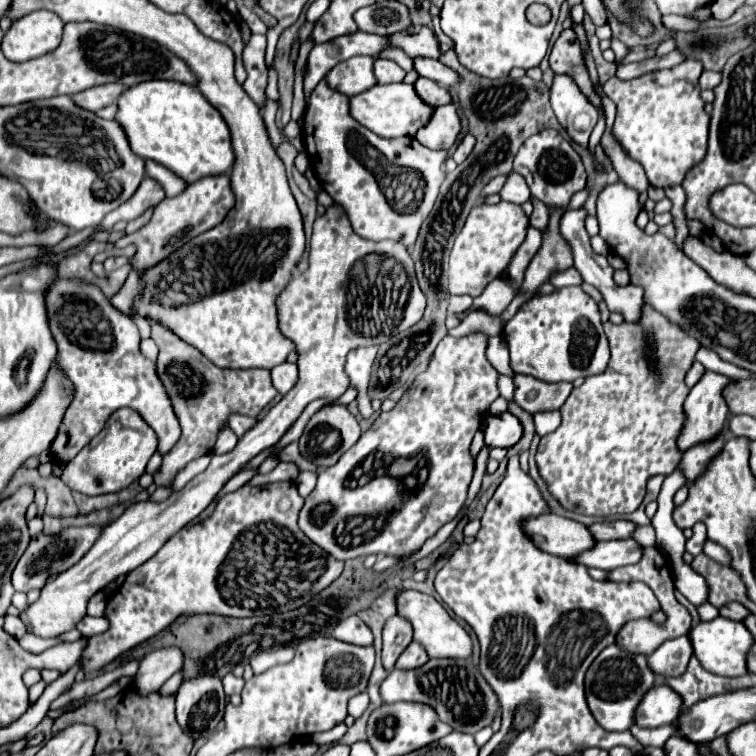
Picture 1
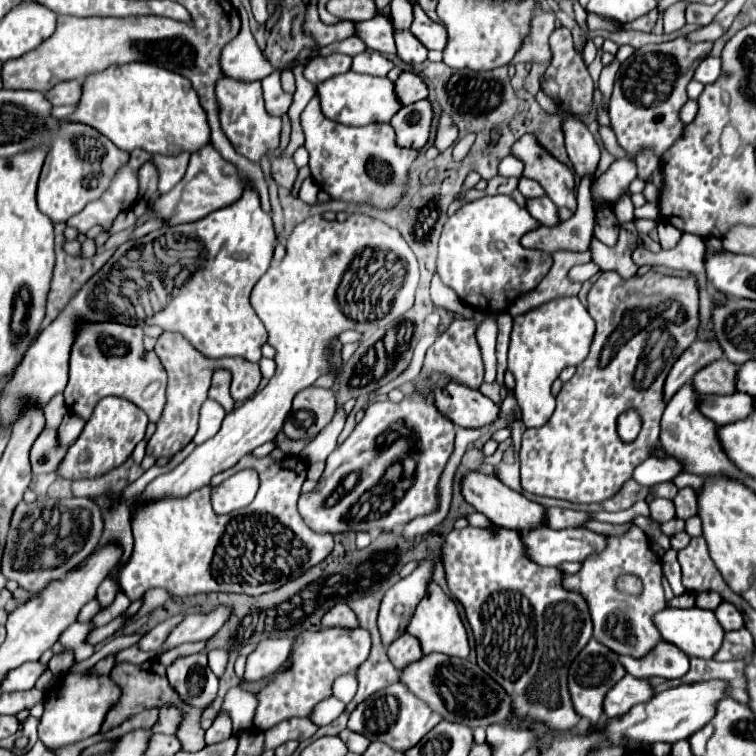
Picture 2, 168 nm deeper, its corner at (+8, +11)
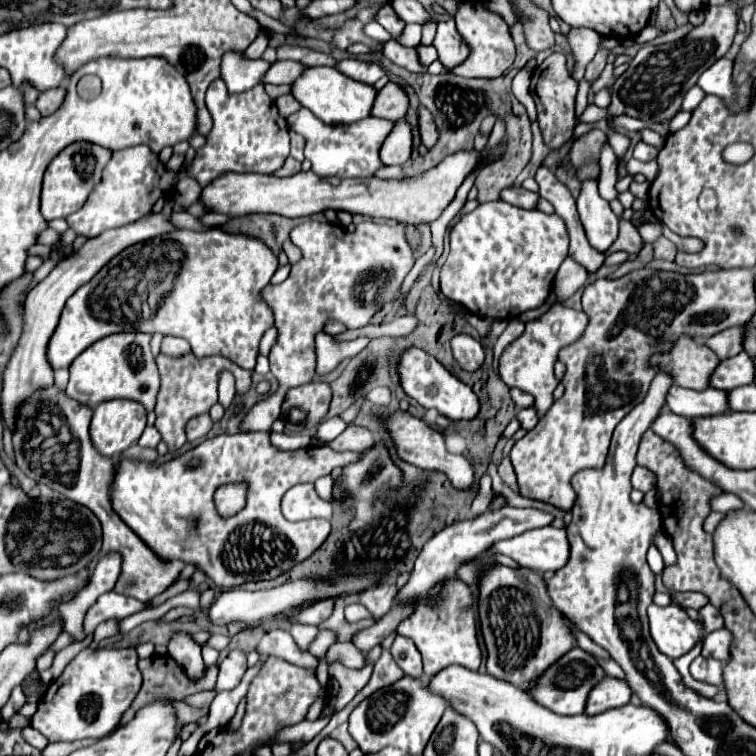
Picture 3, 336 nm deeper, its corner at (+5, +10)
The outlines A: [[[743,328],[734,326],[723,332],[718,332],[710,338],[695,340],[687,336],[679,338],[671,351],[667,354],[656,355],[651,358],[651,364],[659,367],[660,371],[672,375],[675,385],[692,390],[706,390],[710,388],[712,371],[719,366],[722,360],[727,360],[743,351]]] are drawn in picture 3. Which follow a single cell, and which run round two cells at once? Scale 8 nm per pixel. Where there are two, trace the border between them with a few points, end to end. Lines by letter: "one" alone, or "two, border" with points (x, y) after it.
A: two, border (702, 340), (711, 350), (721, 361)

